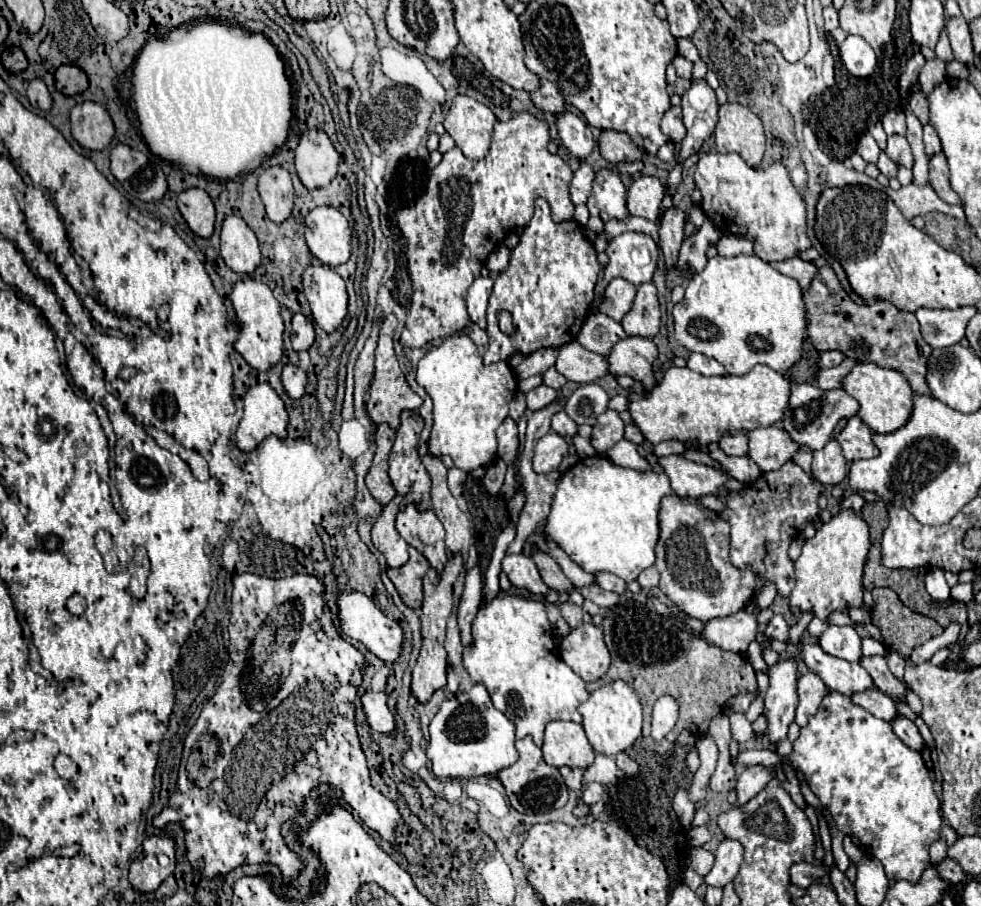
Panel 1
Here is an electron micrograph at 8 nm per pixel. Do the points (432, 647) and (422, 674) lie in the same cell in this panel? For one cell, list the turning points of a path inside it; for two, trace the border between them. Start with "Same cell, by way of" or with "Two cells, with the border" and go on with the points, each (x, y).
Same cell, by way of (432, 663)

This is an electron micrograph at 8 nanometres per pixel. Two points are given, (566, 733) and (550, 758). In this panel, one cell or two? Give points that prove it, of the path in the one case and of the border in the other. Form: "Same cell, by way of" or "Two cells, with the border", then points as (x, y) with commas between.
Same cell, by way of (557, 748)

